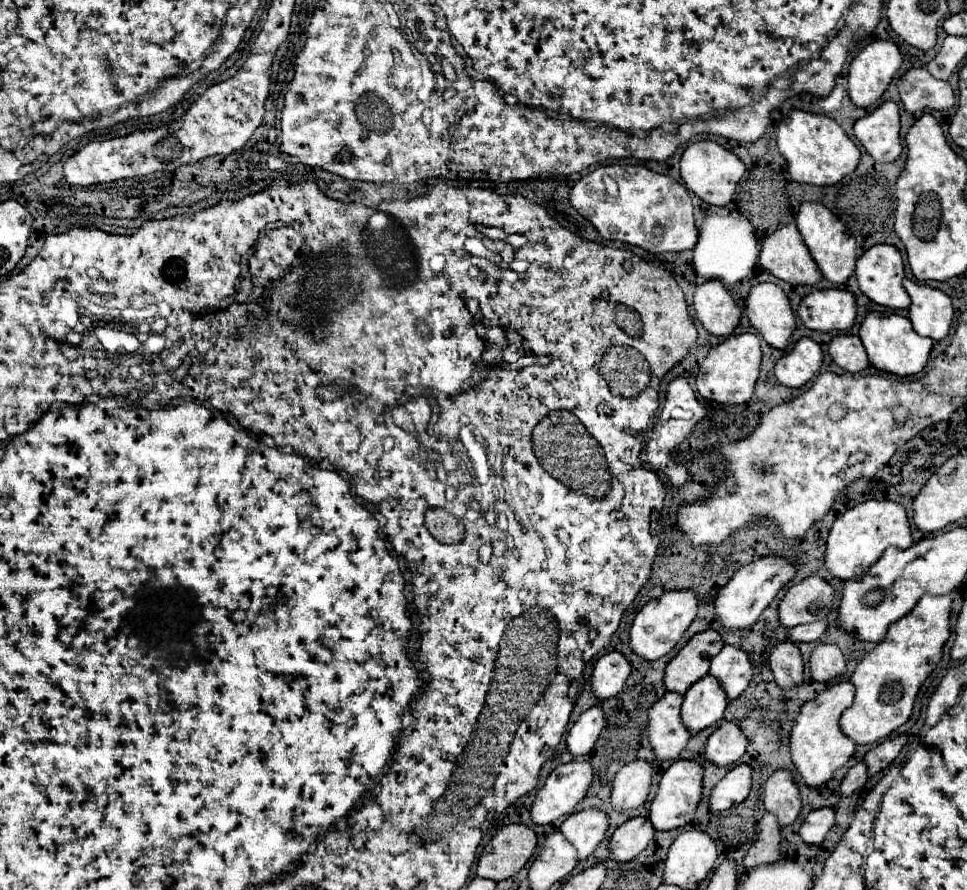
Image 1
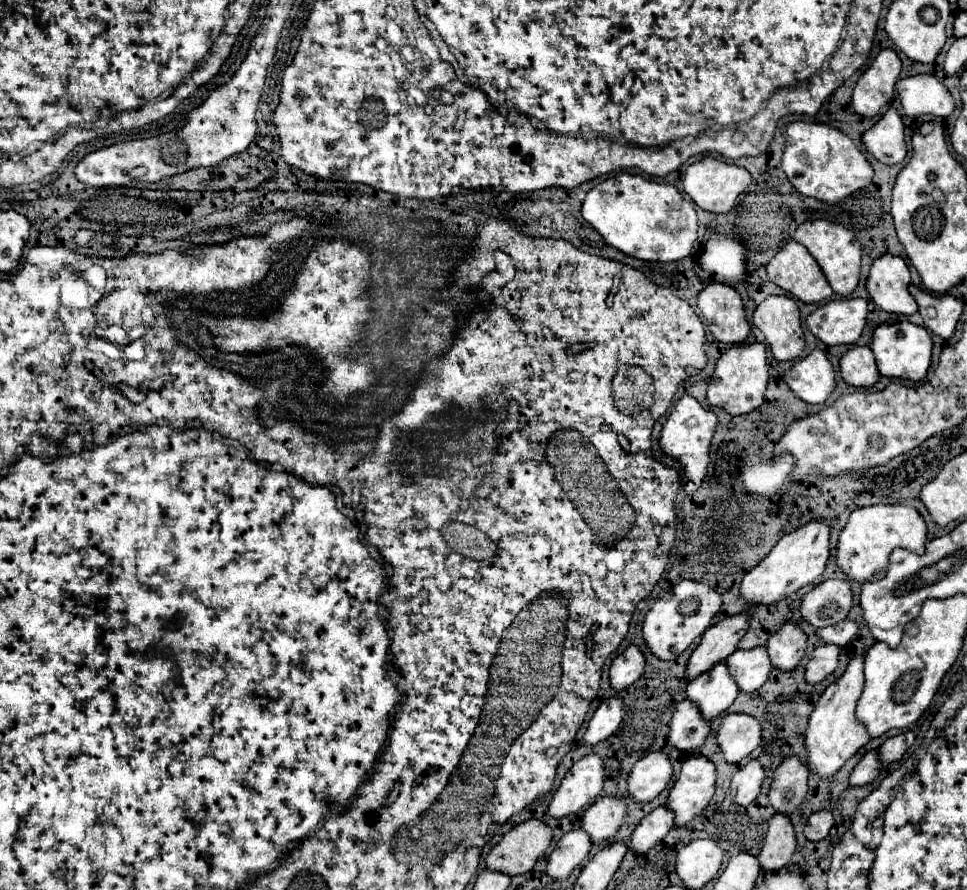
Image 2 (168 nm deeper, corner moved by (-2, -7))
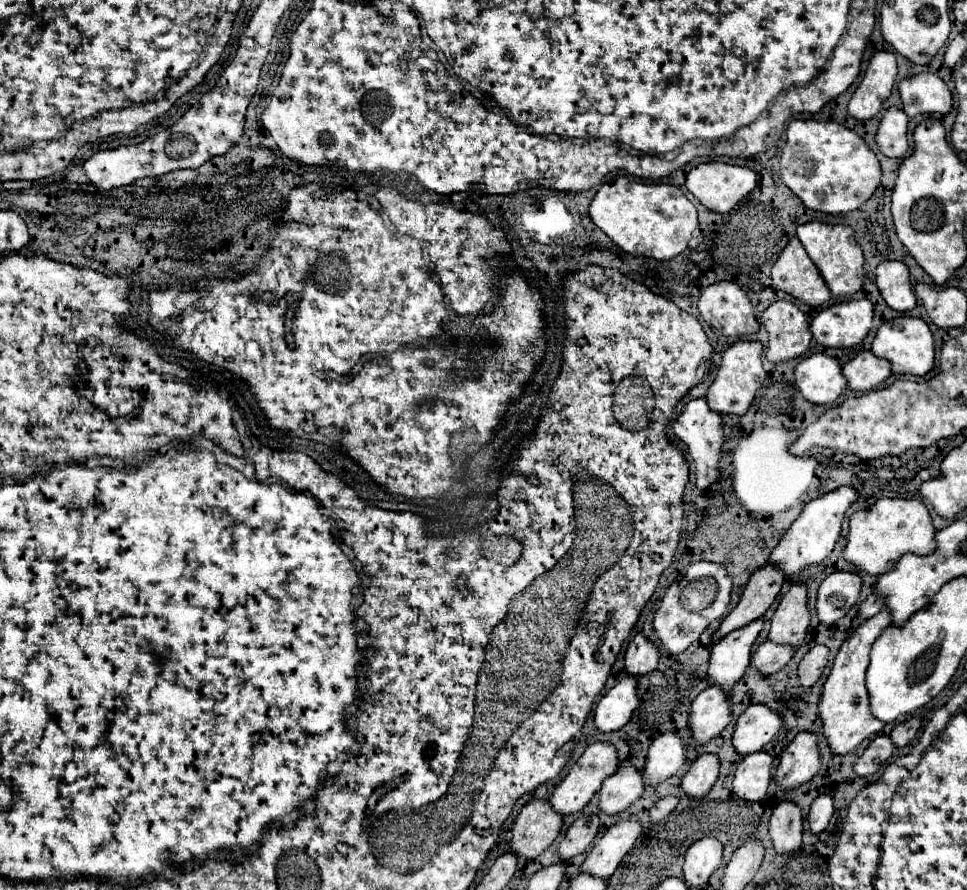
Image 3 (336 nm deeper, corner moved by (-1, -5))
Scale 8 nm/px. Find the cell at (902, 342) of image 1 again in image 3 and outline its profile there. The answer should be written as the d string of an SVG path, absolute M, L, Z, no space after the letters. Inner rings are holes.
M899 315L893 321L883 323L877 329L877 335L873 339L871 351L877 357L883 357L891 363L891 371L895 375L925 375L933 369L935 363L935 347L933 347L933 333L927 327L927 323L919 317L907 317L907 315Z

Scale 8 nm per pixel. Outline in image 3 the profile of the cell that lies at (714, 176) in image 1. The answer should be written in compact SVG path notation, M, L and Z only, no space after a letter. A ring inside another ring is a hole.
M707 161L689 169L687 189L709 211L729 213L747 193L753 191L757 177L751 169L723 161Z

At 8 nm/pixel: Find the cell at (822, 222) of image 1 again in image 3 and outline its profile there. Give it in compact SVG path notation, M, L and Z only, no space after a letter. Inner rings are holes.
M809 221L797 227L797 237L807 249L809 257L821 271L827 287L835 297L853 295L861 289L863 283L863 251L855 239L855 233L847 225L829 225L821 221Z

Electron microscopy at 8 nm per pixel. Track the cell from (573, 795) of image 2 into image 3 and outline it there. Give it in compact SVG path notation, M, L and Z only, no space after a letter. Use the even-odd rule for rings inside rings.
M593 743L585 749L585 753L575 761L575 765L571 767L571 771L565 775L565 779L555 787L549 803L551 807L561 813L561 815L571 815L571 813L579 813L589 801L591 797L601 789L601 783L613 775L617 771L617 749L613 745L607 743Z

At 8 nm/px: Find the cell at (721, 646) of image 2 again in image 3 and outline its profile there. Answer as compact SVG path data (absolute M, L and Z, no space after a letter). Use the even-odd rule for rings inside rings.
M763 565L763 569L757 569L751 575L737 607L721 621L719 629L713 633L711 643L717 643L727 633L741 629L743 625L749 625L751 621L761 619L765 615L765 611L769 609L769 605L775 601L777 593L781 591L783 581L785 581L785 577L777 567Z

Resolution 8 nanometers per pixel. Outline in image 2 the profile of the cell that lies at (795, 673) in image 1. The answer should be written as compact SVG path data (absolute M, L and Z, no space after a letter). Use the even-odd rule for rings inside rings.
M784 623L768 637L768 653L776 669L792 671L806 653L806 633L796 623Z

